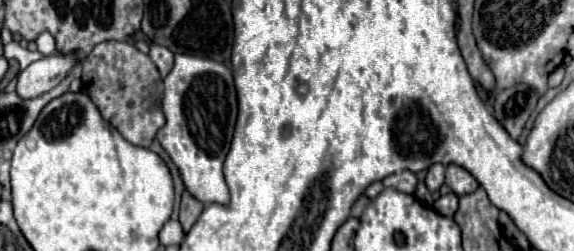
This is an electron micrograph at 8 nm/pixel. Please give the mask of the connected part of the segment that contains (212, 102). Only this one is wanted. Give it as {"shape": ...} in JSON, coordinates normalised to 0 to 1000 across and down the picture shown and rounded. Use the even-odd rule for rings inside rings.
{"shape":[[[307,215],[307,255],[286,311],[282,438],[289,494],[275,518],[272,550],[310,661],[321,741],[338,789],[352,797],[355,813],[394,813],[401,797],[401,773],[387,661],[401,590],[415,454],[404,279],[387,247],[369,247],[366,231]]]}

